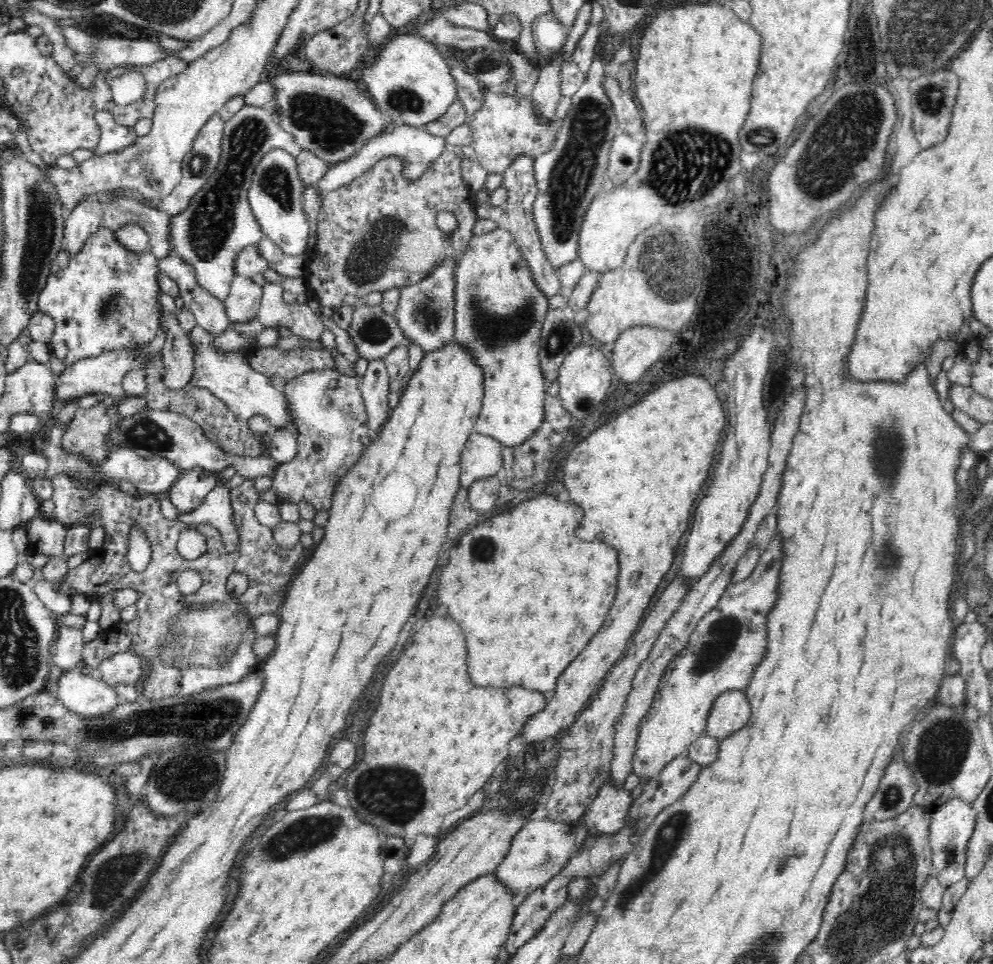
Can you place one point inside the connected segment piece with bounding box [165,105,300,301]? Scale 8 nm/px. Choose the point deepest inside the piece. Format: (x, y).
(218, 223)

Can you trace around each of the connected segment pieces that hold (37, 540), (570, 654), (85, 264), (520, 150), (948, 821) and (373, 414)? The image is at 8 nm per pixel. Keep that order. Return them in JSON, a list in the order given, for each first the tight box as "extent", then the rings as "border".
[{"extent":[25,514,67,556],"border":[[[37,514],[26,523],[25,531],[39,553],[58,556],[64,550],[67,527],[54,517]]]},{"extent":[438,496,618,692],"border":[[[538,496],[495,516],[484,516],[462,530],[448,566],[440,574],[438,600],[460,622],[468,640],[468,674],[476,686],[520,686],[550,692],[560,672],[580,654],[602,626],[618,578],[616,550],[606,544],[588,544],[576,536],[582,510],[572,502]]]},{"extent":[38,227,159,366],"border":[[[101,227],[89,236],[84,244],[71,254],[69,263],[56,274],[48,275],[38,299],[38,308],[54,317],[56,328],[50,340],[55,356],[65,366],[85,357],[100,356],[104,351],[129,349],[137,344],[148,344],[159,330],[158,268],[157,260],[150,250],[142,254],[126,252],[117,241],[115,234]]]},{"extent":[466,86,562,174],"border":[[[483,86],[482,106],[467,116],[466,124],[472,129],[475,157],[488,174],[503,174],[520,156],[538,158],[550,151],[558,141],[562,120],[556,114],[544,119],[537,109],[537,103],[530,96],[502,92],[502,88]]]},{"extent":[929,798,976,886],"border":[[[950,798],[950,800],[931,808],[930,812],[932,818],[929,825],[929,845],[932,851],[934,874],[943,885],[950,886],[965,876],[965,848],[973,828],[976,826],[976,810],[969,802],[960,800],[960,798]]]},{"extent":[360,359,390,432],"border":[[[383,359],[368,361],[368,370],[360,378],[360,390],[367,410],[367,426],[374,432],[378,432],[379,426],[385,423],[390,410],[387,401],[389,380]]]}]

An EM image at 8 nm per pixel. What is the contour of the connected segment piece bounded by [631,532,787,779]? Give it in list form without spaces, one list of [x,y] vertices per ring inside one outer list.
[[[778,532],[777,536],[774,536],[766,550],[761,552],[759,562],[757,566],[752,571],[752,574],[749,578],[738,582],[738,584],[731,583],[726,591],[721,595],[720,600],[716,603],[716,606],[710,612],[708,612],[701,620],[698,622],[696,629],[692,631],[692,634],[685,640],[683,647],[680,652],[677,652],[665,666],[663,673],[660,677],[660,684],[658,684],[657,692],[654,694],[654,699],[650,708],[645,712],[645,715],[640,719],[637,741],[635,744],[635,749],[633,752],[632,760],[632,772],[637,776],[638,779],[650,778],[653,777],[657,772],[660,772],[660,769],[669,761],[672,760],[675,756],[686,754],[687,746],[690,746],[697,738],[700,738],[706,731],[706,724],[708,716],[710,716],[712,704],[715,703],[715,700],[718,699],[724,692],[729,691],[739,691],[745,693],[752,681],[752,676],[757,668],[763,663],[764,656],[766,656],[767,646],[768,646],[768,618],[772,613],[772,610],[776,606],[776,602],[780,598],[781,594],[781,584],[783,583],[783,567],[785,564],[787,553],[784,546],[784,535]]]

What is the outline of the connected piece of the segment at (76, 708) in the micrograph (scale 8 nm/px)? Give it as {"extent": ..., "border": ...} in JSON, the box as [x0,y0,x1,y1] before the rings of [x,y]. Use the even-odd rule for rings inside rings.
{"extent":[51,666,120,717],"border":[[[77,666],[62,670],[51,690],[66,708],[84,717],[103,715],[120,701],[115,686],[96,673],[84,674]]]}

